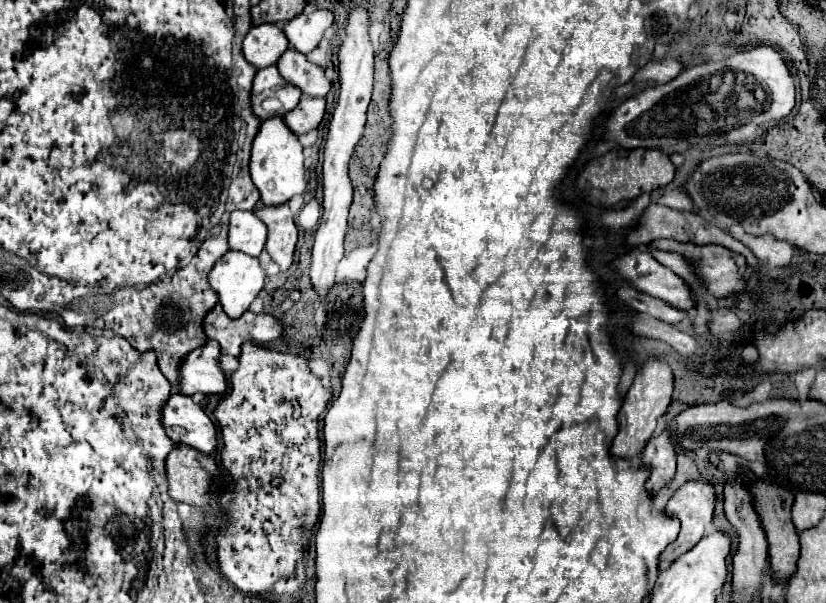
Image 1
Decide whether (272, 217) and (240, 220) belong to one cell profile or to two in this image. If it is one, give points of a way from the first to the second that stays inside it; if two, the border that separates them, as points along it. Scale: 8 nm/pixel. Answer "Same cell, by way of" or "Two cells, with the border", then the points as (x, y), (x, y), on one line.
Two cells, with the border (254, 210), (254, 212), (259, 216), (259, 219), (261, 219), (261, 221), (265, 223), (268, 229), (268, 239), (264, 250)

